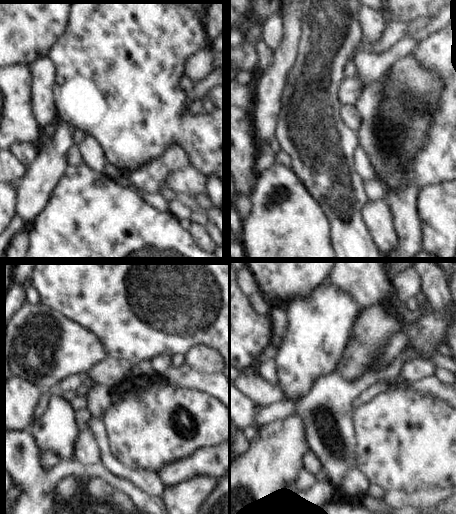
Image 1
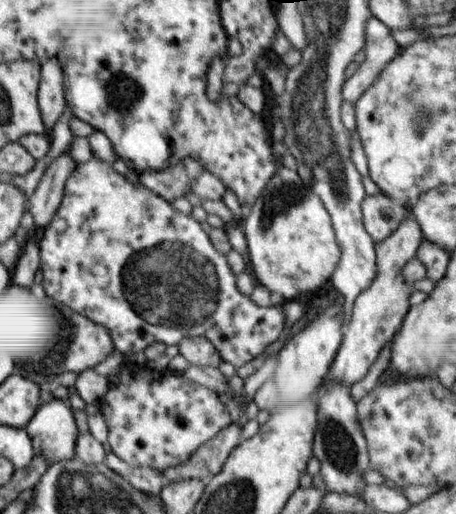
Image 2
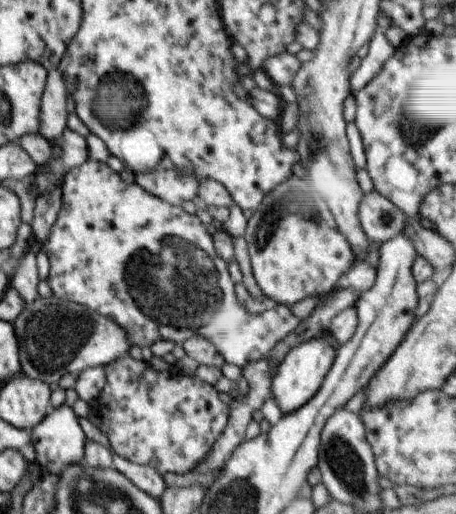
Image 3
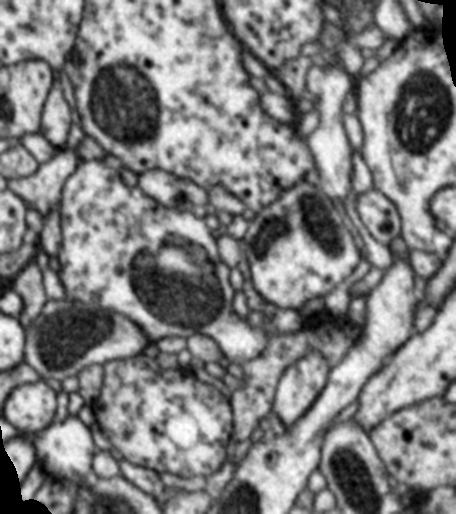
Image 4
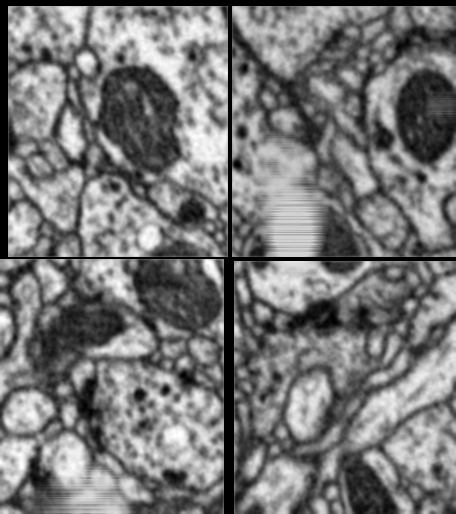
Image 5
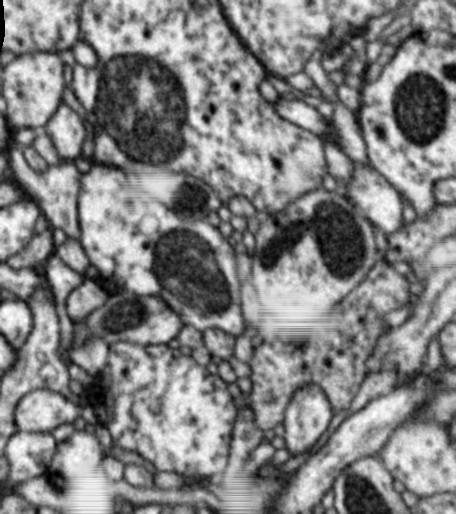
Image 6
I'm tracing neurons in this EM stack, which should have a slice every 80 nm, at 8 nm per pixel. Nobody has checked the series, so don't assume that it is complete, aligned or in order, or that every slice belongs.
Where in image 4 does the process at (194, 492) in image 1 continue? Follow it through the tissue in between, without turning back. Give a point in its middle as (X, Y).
(182, 512)

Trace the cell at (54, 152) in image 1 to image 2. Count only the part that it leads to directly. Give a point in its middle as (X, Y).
(46, 201)

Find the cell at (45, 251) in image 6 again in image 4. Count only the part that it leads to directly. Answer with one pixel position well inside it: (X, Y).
(9, 265)

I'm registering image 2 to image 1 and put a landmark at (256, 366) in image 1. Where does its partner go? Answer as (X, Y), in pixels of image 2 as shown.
(255, 359)

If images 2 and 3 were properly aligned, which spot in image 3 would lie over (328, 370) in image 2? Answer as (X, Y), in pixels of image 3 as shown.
(326, 373)

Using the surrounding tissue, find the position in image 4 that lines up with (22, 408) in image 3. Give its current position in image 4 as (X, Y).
(22, 408)

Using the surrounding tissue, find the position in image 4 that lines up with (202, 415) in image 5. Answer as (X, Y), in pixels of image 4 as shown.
(210, 410)

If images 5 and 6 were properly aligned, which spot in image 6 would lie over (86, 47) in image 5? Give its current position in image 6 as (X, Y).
(78, 38)

